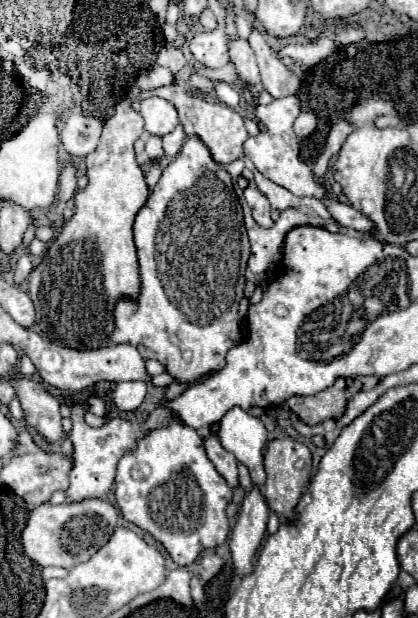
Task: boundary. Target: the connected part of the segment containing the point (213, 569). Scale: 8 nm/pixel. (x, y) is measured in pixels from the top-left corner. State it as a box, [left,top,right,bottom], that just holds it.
[198,552,224,580]

